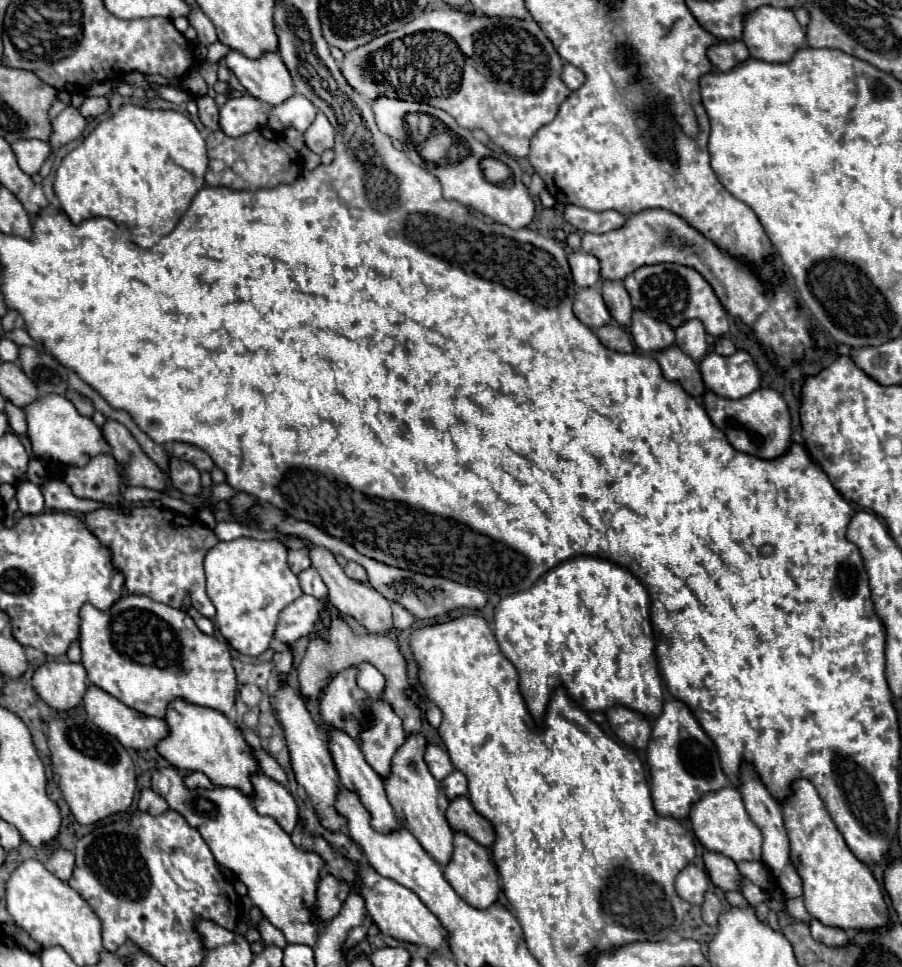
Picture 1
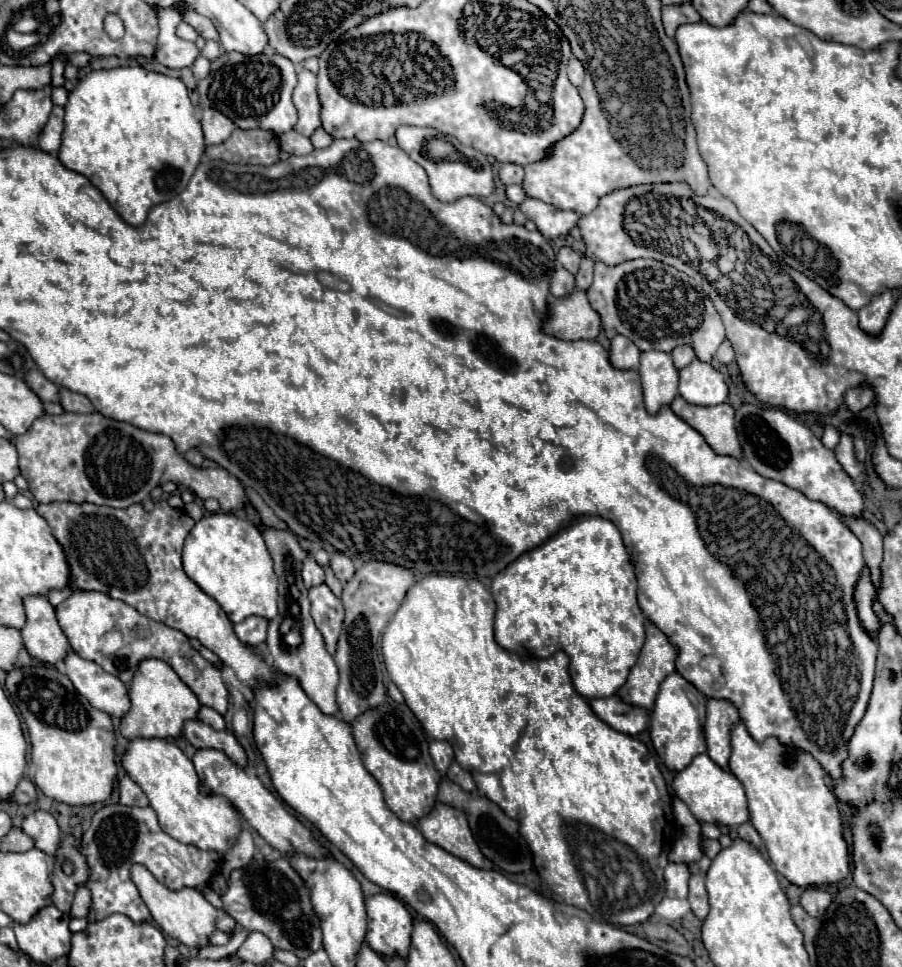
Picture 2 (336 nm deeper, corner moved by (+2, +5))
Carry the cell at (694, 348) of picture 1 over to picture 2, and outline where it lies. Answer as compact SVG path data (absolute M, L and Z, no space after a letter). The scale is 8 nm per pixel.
M683 345L683 347L679 347L679 349L673 349L673 351L671 351L671 357L673 357L673 365L675 365L677 369L683 369L683 367L687 367L687 365L695 359L695 351L693 351L691 347Z

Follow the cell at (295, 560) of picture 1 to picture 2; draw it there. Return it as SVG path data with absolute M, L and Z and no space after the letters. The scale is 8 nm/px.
M307 557L307 561L303 563L303 581L307 587L315 587L315 585L321 585L325 581L323 569L315 563L313 557Z

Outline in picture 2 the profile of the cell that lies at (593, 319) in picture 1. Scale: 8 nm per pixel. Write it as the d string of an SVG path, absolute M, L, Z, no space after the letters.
M563 267L555 269L553 275L551 275L551 293L555 297L565 297L573 289L575 289L575 277L567 269L563 269Z

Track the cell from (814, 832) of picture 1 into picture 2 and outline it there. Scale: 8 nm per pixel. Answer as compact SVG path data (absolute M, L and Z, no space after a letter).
M739 721L731 729L731 757L729 769L743 783L747 801L749 801L749 821L765 841L769 859L775 871L787 877L791 883L801 889L837 883L849 875L849 851L841 833L841 815L833 793L827 787L827 775L819 761L807 753L799 751L793 745L783 745L775 737L767 737L763 743L757 743Z

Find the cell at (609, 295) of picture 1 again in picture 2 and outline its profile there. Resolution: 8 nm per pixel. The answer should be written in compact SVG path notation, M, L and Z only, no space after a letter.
M617 335L611 339L611 347L609 347L609 361L615 369L639 369L639 349L635 347L633 341L629 341L623 335Z

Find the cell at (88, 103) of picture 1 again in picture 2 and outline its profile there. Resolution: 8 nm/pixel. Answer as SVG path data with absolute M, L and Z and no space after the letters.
M53 107L49 121L45 123L45 127L39 133L37 145L43 151L57 151L61 145L61 133L63 133L63 109L61 107Z

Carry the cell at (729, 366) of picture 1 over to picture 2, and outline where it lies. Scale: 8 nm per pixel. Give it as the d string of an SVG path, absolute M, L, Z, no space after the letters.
M695 359L679 371L679 395L691 405L719 405L727 401L729 385L713 365Z

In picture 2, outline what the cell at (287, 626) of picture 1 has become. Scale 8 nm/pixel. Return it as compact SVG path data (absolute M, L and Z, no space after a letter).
M247 617L243 623L233 625L233 631L241 643L255 647L265 641L267 625L269 625L269 621L263 617Z

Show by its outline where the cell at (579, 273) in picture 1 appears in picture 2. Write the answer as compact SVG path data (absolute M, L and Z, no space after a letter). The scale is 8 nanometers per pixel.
M561 247L559 253L557 253L557 261L567 269L571 271L573 275L579 271L579 261L581 261L581 255L575 253L571 247Z

